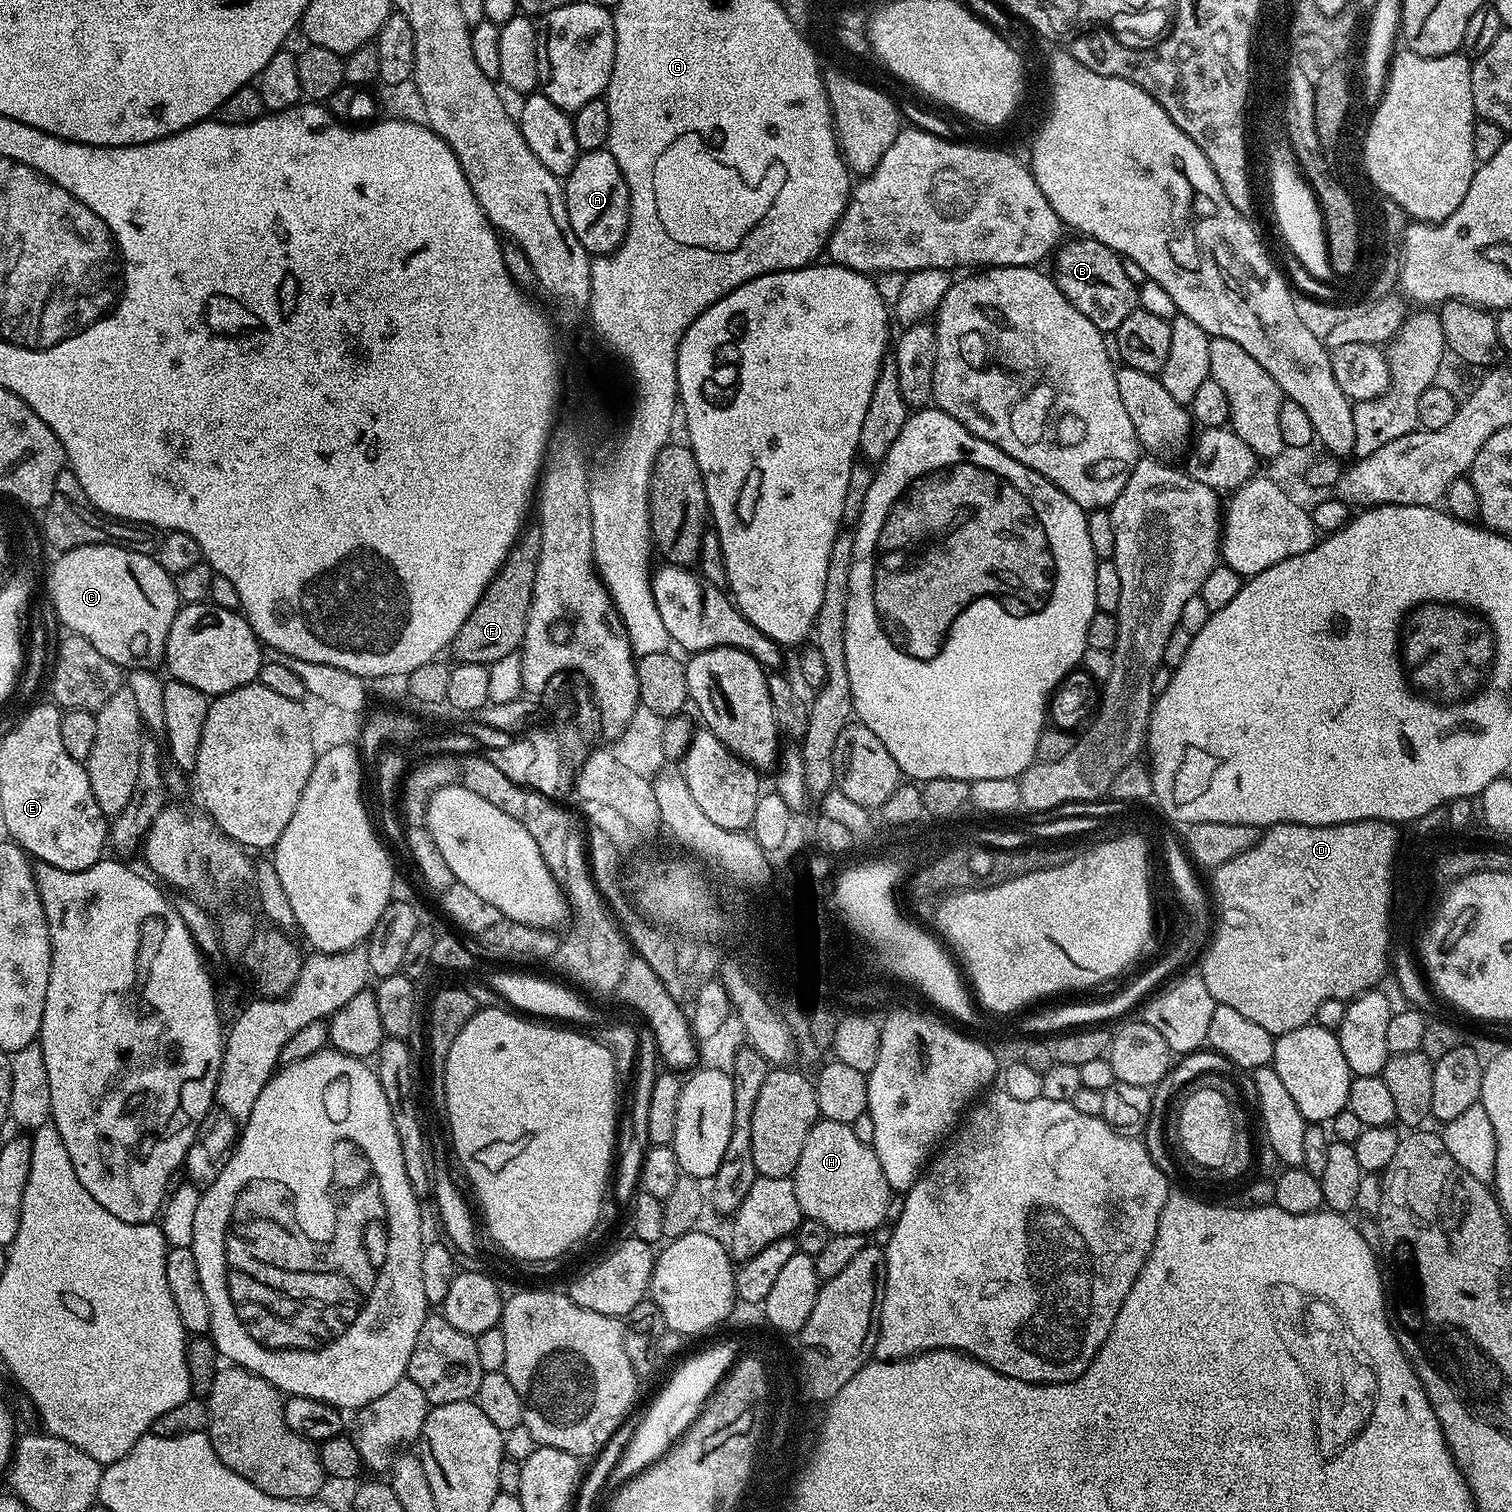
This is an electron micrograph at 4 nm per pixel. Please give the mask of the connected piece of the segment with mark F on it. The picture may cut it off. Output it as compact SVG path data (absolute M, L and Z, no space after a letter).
M536 526L530 528L521 531L520 539L509 550L503 566L496 571L488 589L482 594L474 610L470 610L466 622L453 638L450 645L453 661L491 666L494 662L513 655L523 645L528 611L534 594L534 574L538 574L540 557L540 529Z

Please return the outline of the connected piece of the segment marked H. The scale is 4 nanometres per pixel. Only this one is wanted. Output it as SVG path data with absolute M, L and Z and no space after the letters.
M823 1118L817 1120L810 1134L806 1134L806 1146L802 1146L802 1154L798 1158L794 1183L801 1213L807 1219L822 1222L822 1226L826 1226L833 1234L858 1234L859 1232L871 1234L880 1223L889 1219L890 1189L886 1182L886 1174L882 1174L882 1166L871 1144L863 1144L855 1136L851 1124Z

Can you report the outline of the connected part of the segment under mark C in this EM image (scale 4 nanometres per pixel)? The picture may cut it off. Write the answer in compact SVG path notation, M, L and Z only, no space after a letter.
M83 544L77 550L80 551L80 566L68 566L68 621L63 627L73 636L86 638L98 654L110 658L110 662L122 670L159 669L170 626L182 607L175 579L162 570L155 556L138 554L128 548L113 544Z

